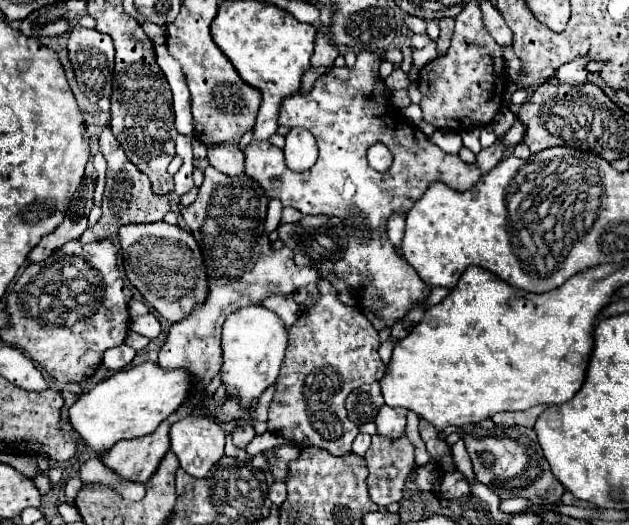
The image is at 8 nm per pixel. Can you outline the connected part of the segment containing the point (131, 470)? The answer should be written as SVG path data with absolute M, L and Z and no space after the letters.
M183 406L179 412L159 424L159 428L141 438L121 440L103 454L103 464L111 468L121 480L147 482L157 470L161 458L169 450L169 428L175 420L191 414L191 406Z

